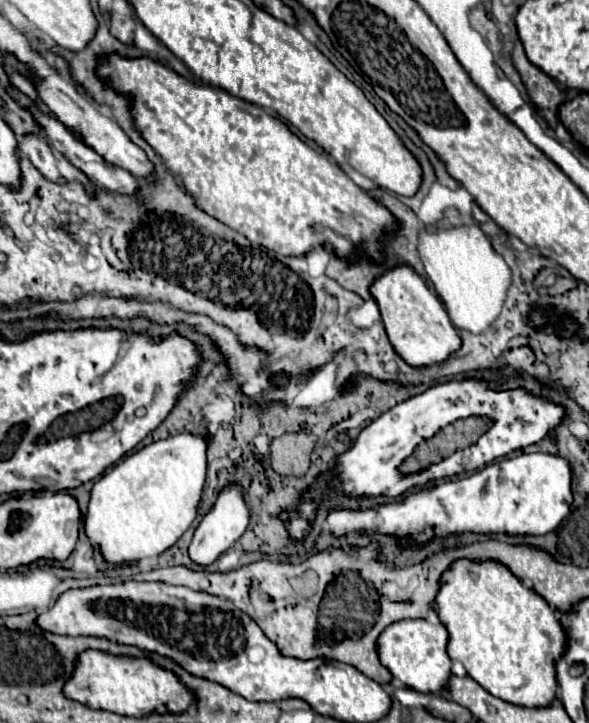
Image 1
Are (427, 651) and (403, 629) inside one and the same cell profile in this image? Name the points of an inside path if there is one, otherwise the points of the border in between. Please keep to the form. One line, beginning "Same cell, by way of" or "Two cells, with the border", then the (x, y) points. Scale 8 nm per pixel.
Same cell, by way of (415, 649)

